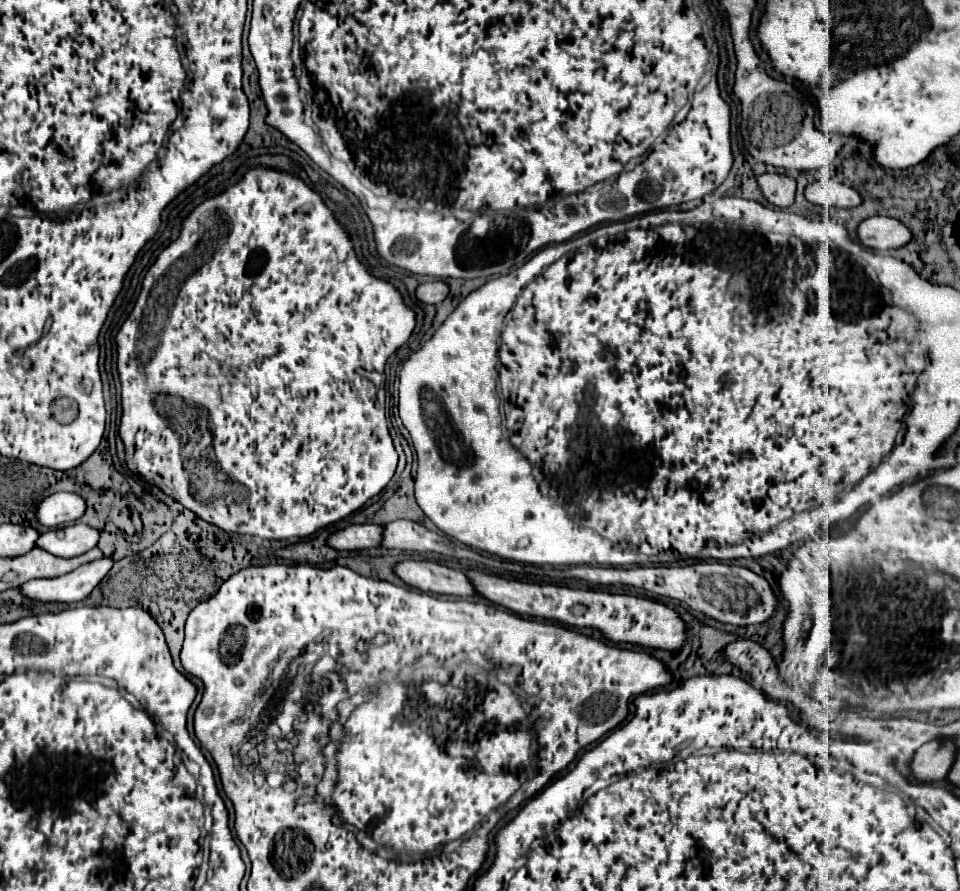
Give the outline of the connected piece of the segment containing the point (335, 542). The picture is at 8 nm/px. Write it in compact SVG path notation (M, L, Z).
M350 524L338 532L332 532L326 544L334 550L362 550L374 548L382 542L382 528L374 524Z

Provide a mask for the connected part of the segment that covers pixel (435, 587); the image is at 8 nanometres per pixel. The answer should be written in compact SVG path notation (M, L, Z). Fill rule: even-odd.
M404 560L394 566L394 574L412 588L434 594L474 596L474 588L462 570L446 568L430 560Z

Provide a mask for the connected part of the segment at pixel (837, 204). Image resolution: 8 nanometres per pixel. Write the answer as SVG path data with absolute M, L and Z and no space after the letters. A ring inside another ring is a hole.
M814 182L810 186L806 186L806 198L812 204L820 204L824 208L854 208L862 202L860 194L840 182Z

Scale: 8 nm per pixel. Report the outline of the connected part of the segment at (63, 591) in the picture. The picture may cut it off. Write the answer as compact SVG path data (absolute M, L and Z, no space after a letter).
M100 558L58 578L28 580L20 584L18 590L22 596L38 602L80 602L100 584L112 564L110 558Z

